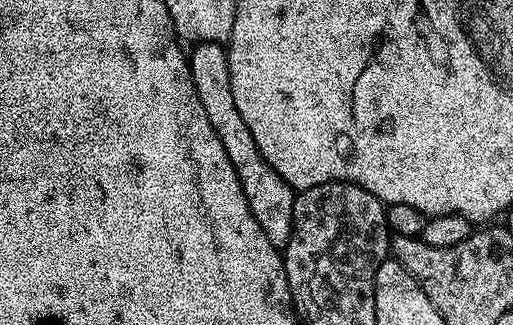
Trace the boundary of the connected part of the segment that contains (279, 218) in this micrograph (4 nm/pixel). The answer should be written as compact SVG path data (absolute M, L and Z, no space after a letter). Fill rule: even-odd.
M198 42L191 48L194 49L189 49L188 59L192 86L196 86L196 98L200 98L200 106L204 106L204 114L208 114L208 122L212 122L212 130L216 130L216 138L220 138L220 142L224 145L224 151L228 153L228 162L232 162L232 170L236 170L236 178L240 178L244 198L248 198L248 206L252 210L252 218L260 222L260 230L268 234L268 242L272 242L274 248L285 249L294 225L295 189L290 188L288 182L284 182L284 178L280 178L280 174L276 174L276 170L272 170L272 166L268 166L268 162L263 160L256 146L256 138L252 138L252 130L248 130L244 118L240 118L240 110L236 110L236 102L232 98L232 78L228 74L226 48L216 42Z

